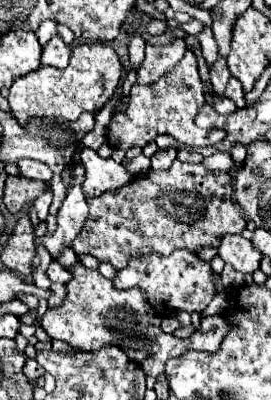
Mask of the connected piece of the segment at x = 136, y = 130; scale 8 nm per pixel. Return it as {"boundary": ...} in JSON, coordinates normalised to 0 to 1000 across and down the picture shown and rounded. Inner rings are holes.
{"boundary":[[[683,128],[675,148],[609,183],[579,208],[565,213],[491,213],[483,248],[469,263],[469,278],[417,288],[395,328],[395,353],[424,373],[483,373],[483,368],[535,368],[535,358],[565,353],[579,338],[616,333],[646,343],[661,358],[690,368],[756,368],[793,363],[823,353],[823,328],[756,328],[712,313],[712,293],[727,288],[727,273],[742,273],[742,258],[756,258],[749,238],[749,203],[727,178],[727,143],[712,128]]]}

